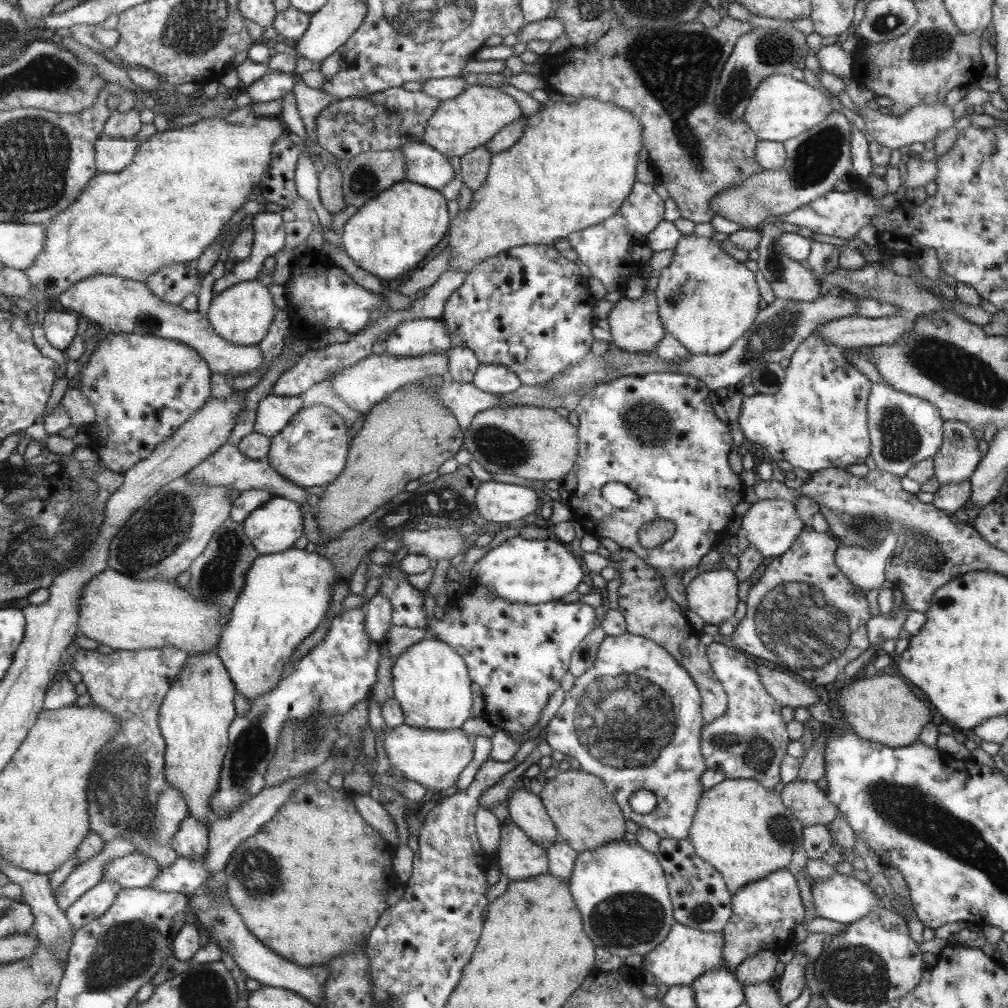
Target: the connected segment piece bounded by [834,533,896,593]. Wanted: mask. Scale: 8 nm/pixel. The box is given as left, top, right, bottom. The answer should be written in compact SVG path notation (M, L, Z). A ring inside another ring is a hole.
M887 533L873 548L856 545L839 546L835 552L835 565L849 578L851 584L867 593L879 591L883 582L883 566L889 556L893 556L896 534Z

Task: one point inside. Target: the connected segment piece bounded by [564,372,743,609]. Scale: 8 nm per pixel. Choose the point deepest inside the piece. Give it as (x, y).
(656, 433)

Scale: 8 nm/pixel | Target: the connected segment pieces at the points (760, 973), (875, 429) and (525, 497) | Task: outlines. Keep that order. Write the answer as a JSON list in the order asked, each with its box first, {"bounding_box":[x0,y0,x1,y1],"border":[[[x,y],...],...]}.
[{"bounding_box":[734,950,778,986],"border":[[[760,950],[742,960],[734,974],[742,986],[766,982],[773,974],[773,967],[777,964],[778,955],[770,950]]]},{"bounding_box":[868,383,944,477],"border":[[[872,383],[868,396],[870,460],[873,460],[876,468],[903,477],[916,462],[932,458],[942,441],[944,421],[934,404],[879,383]]]},{"bounding_box":[474,480,537,524],"border":[[[494,480],[480,482],[474,492],[478,516],[499,524],[528,516],[537,508],[537,500],[534,490]]]}]

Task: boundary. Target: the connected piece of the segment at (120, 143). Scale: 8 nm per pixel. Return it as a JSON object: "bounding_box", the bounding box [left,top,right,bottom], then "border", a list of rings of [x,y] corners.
{"bounding_box":[95,133,139,173],"border":[[[103,133],[95,146],[96,167],[99,173],[116,173],[125,170],[133,161],[139,147],[139,136],[131,140],[111,138]]]}

